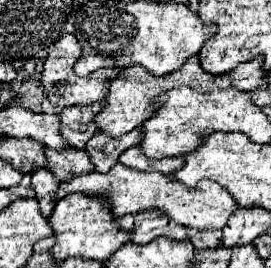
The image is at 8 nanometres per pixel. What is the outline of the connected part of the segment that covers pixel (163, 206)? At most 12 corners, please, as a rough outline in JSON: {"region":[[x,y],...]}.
{"region":[[123,163],[61,181],[111,215],[155,209],[197,231],[227,225],[237,203],[217,181],[195,189]]}

